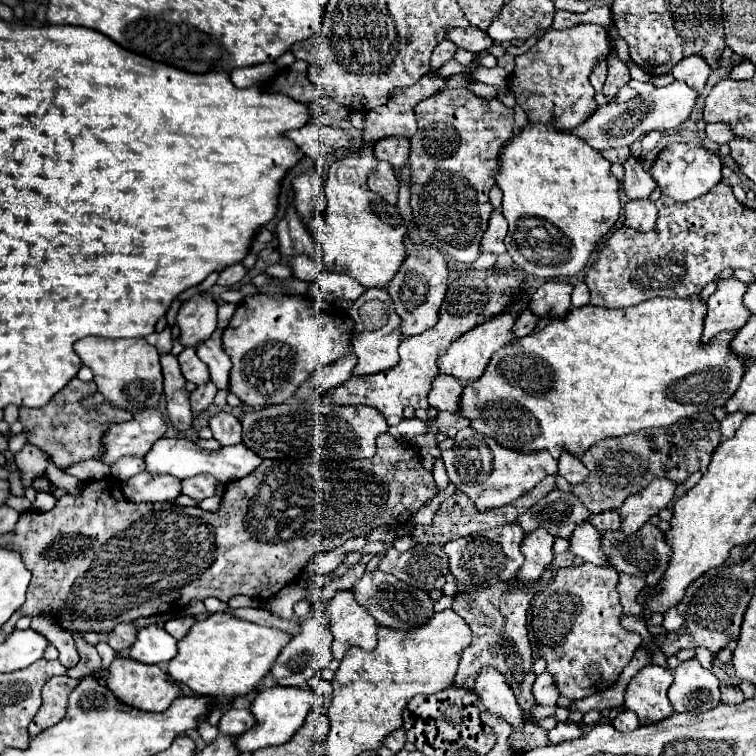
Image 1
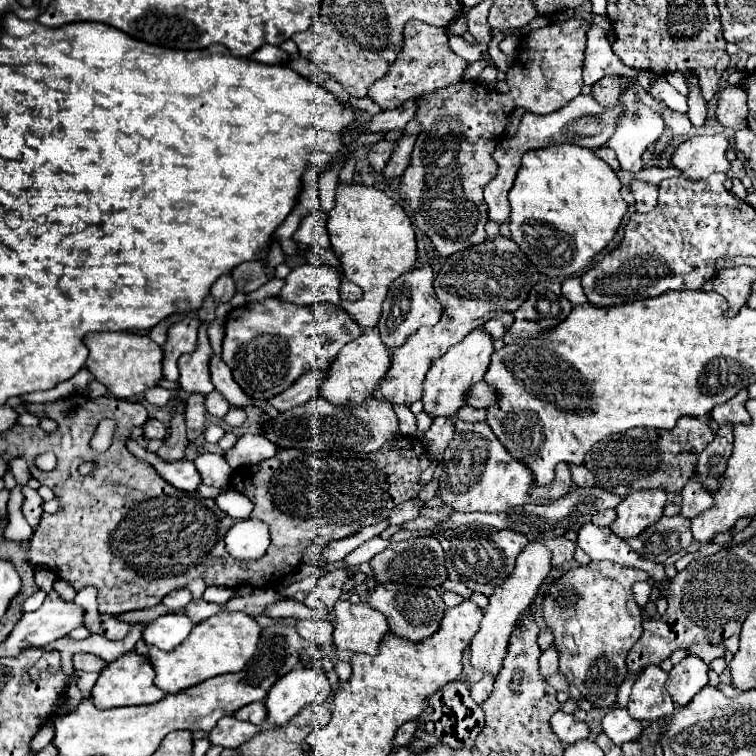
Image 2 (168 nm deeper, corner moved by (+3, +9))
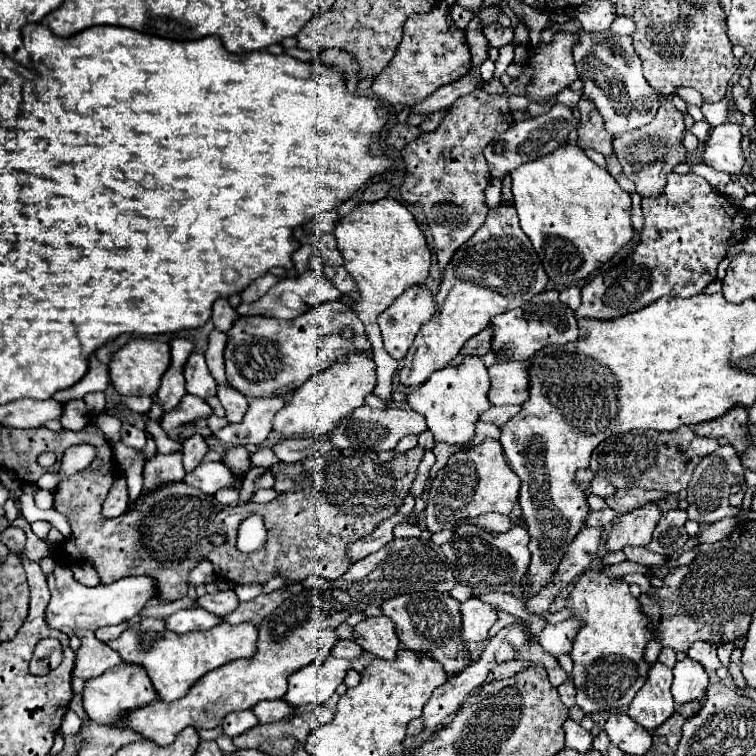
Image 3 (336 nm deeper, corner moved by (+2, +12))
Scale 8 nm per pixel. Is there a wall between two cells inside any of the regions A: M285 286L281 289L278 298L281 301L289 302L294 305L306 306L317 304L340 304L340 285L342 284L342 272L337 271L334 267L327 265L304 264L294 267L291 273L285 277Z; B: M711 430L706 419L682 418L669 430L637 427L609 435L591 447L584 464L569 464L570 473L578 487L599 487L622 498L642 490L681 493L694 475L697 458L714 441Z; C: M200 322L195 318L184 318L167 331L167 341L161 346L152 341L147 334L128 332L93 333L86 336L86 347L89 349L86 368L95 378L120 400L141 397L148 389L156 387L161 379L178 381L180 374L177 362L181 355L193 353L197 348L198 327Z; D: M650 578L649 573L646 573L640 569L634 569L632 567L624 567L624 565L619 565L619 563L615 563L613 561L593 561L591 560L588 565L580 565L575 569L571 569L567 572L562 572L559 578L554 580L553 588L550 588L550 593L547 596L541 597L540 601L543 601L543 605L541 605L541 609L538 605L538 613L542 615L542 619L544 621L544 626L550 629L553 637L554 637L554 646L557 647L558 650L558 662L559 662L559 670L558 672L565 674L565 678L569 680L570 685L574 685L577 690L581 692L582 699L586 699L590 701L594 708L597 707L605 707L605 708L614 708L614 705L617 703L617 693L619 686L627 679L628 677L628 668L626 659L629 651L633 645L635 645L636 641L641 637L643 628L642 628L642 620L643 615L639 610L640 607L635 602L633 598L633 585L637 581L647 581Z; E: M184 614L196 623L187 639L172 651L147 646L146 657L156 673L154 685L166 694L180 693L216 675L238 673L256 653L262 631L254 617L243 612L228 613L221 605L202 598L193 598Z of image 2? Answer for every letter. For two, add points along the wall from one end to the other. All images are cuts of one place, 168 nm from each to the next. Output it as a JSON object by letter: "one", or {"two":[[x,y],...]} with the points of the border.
{"A":"one","B":{"two":[[584,464],[594,477],[596,486]]},"C":{"two":[[163,349],[163,357],[161,359],[162,378]]},"D":"one","E":{"two":[[222,610],[209,616],[196,624]]}}

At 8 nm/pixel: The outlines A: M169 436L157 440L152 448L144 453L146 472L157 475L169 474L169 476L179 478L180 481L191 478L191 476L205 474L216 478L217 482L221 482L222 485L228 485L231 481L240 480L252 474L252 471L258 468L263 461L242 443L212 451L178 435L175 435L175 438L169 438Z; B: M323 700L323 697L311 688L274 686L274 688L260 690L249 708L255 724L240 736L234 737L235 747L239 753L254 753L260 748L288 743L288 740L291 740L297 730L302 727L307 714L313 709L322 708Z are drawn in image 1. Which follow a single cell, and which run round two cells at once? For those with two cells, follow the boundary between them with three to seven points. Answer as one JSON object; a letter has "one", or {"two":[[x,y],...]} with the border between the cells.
{"A":"one","B":"one"}

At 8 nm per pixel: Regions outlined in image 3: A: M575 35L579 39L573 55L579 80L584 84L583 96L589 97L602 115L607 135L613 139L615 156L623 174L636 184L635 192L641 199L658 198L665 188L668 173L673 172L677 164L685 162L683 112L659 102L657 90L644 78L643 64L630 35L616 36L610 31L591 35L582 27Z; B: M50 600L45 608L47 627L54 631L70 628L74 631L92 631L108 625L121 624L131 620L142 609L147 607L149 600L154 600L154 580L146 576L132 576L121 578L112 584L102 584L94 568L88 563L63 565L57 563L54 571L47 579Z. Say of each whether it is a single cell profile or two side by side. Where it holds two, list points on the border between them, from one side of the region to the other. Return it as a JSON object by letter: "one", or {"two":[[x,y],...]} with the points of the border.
{"A":{"two":[[661,104],[644,127],[640,127],[637,130],[627,130],[613,139]]},"B":{"two":[[70,566],[73,577],[80,583],[88,586],[100,584]]}}

